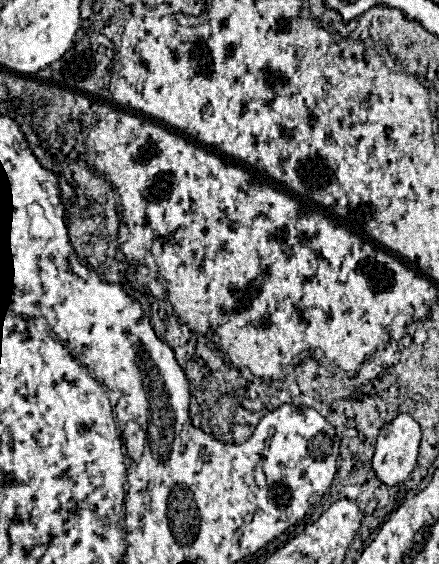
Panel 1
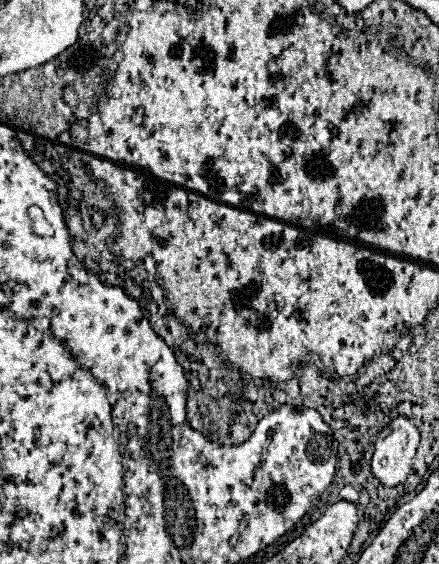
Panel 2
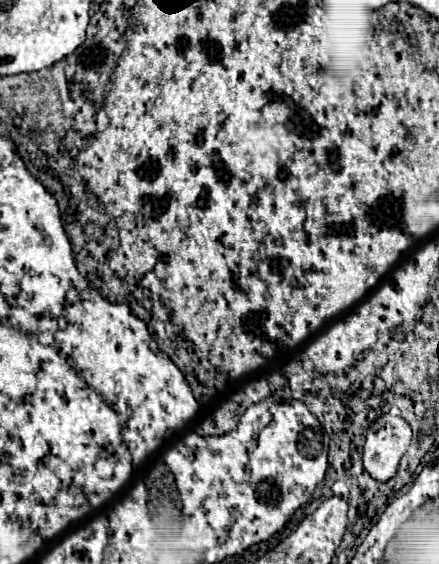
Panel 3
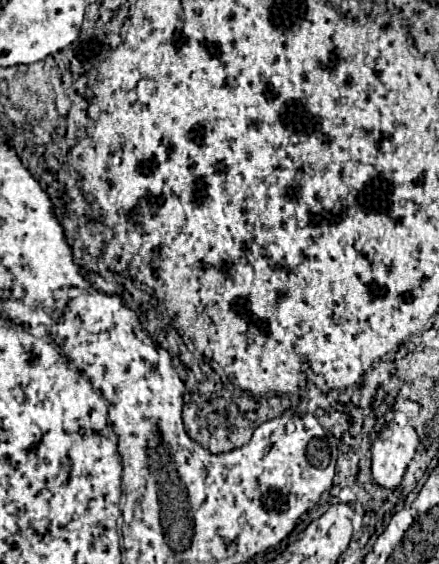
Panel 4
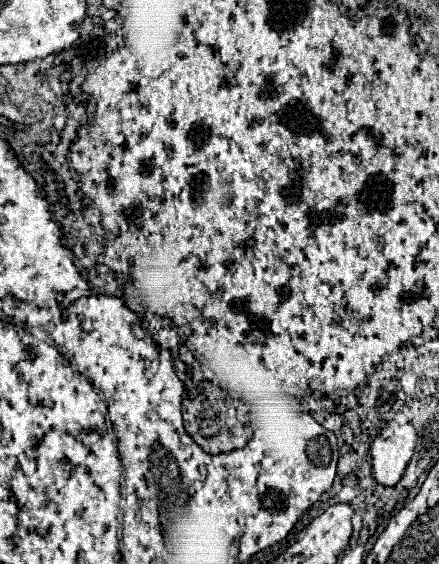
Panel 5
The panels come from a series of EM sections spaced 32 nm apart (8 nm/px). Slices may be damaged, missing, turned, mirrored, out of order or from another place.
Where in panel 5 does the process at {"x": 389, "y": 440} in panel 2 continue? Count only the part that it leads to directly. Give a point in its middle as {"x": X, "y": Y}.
{"x": 394, "y": 447}

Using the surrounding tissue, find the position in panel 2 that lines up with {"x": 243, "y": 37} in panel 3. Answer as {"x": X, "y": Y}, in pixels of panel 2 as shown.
{"x": 238, "y": 45}

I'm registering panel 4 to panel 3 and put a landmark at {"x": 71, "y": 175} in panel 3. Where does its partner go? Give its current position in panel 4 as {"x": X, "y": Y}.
{"x": 66, "y": 169}

